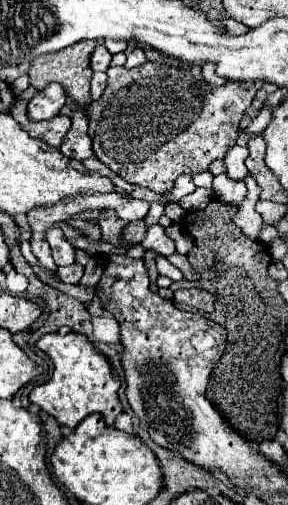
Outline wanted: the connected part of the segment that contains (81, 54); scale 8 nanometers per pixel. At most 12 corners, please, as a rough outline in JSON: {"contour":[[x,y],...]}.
{"contour":[[97,41],[35,57],[27,71],[43,89],[57,81],[75,103],[89,101],[89,57]]}

